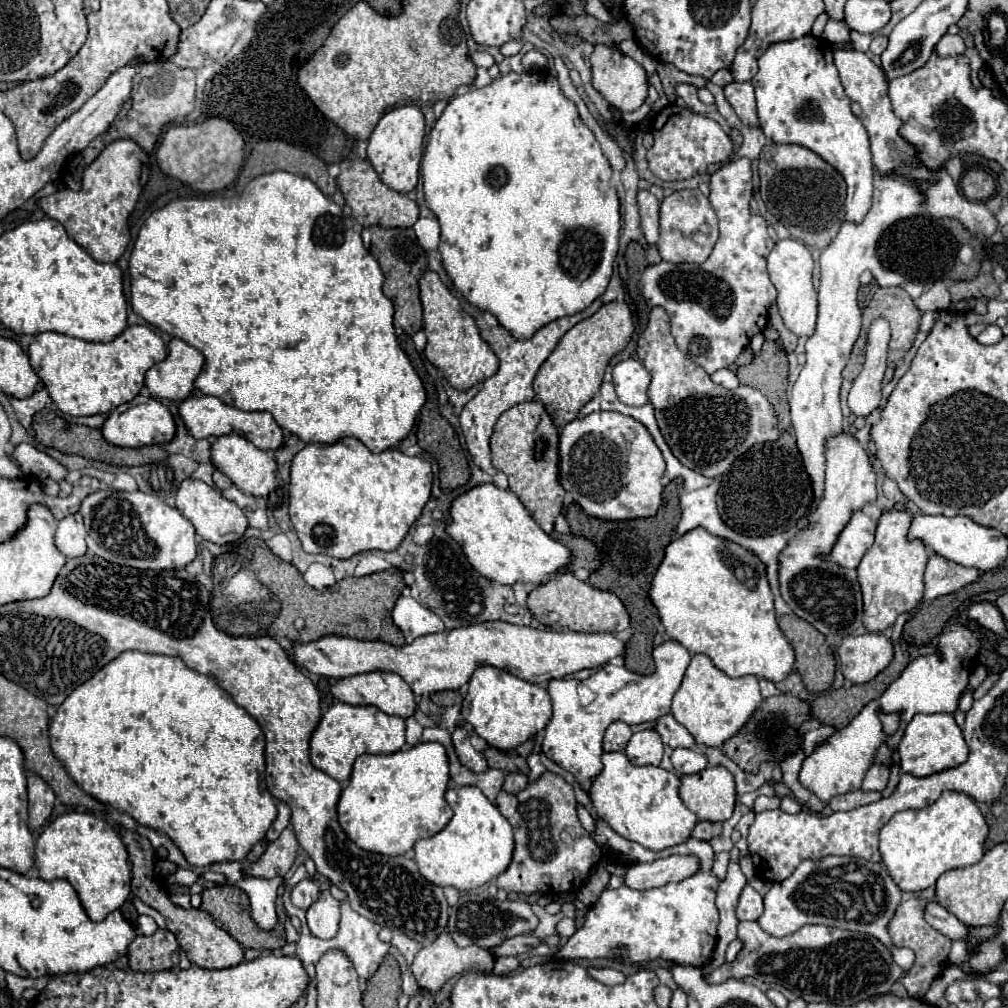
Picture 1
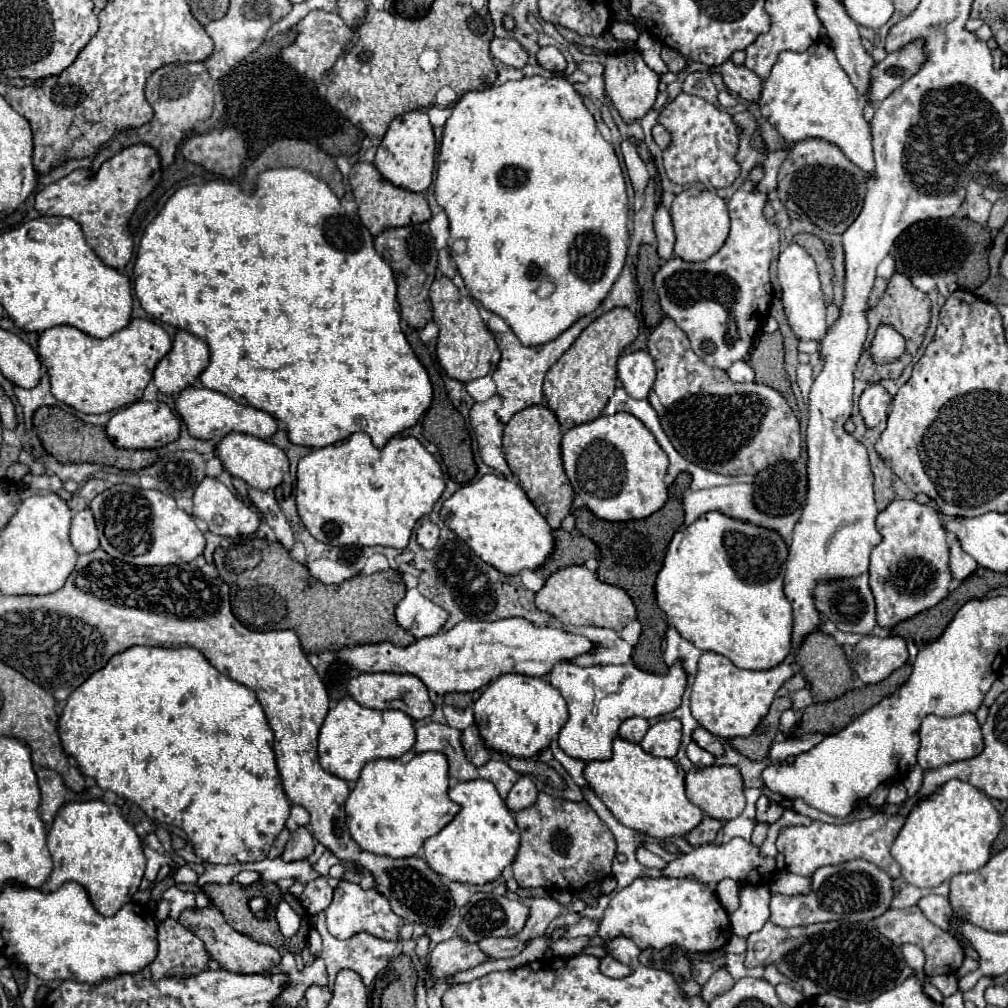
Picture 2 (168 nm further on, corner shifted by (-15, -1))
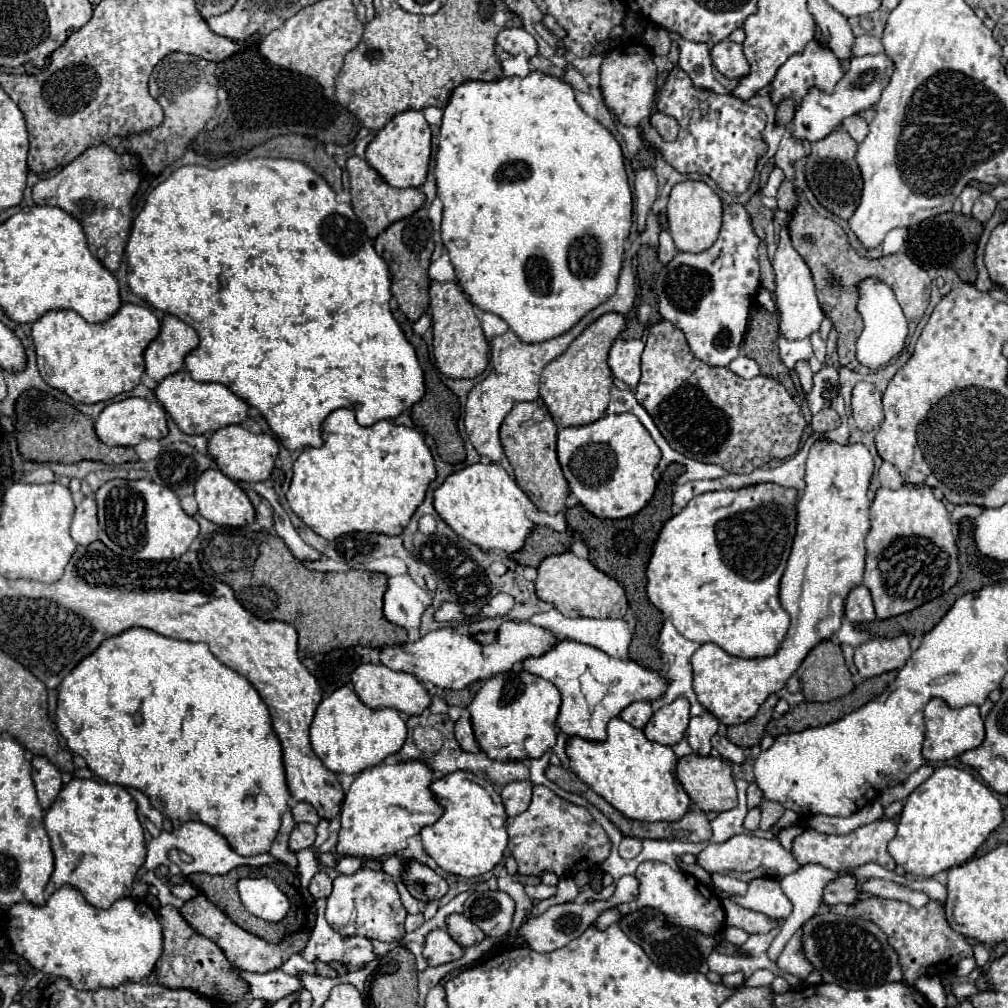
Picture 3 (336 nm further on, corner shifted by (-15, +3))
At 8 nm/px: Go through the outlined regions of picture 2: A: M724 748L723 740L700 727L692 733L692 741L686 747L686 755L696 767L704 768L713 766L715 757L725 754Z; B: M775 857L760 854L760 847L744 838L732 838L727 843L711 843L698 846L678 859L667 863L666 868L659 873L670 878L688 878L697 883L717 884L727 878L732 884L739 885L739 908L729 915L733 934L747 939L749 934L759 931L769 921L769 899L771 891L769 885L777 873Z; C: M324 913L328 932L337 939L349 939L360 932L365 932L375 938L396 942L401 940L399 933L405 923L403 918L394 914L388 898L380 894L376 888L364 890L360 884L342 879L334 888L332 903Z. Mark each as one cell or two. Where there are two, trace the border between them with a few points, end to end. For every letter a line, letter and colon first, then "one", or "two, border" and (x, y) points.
A: two, border (692, 741), (695, 741), (714, 757)
B: two, border (768, 885), (765, 883), (744, 884), (740, 888)
C: one

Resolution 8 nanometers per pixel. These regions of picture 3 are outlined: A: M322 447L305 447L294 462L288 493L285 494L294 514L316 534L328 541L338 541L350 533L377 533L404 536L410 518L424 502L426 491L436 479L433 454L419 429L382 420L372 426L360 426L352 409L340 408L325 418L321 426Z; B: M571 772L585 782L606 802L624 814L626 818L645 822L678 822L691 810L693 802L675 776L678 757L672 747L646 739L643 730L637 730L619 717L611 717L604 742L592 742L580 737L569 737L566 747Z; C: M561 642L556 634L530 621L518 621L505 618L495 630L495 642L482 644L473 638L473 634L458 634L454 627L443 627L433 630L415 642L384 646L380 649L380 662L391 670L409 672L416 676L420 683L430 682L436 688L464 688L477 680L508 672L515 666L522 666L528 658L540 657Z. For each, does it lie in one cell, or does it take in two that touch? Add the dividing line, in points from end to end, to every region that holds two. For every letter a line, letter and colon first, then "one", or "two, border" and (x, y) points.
A: one
B: one
C: one

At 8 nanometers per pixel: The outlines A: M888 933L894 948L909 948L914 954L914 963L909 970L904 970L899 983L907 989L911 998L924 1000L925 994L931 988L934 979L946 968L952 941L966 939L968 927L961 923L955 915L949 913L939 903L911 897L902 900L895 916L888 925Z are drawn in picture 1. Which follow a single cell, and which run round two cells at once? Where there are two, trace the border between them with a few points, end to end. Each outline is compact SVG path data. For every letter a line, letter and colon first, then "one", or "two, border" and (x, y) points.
A: two, border (930, 902), (925, 908), (924, 918), (934, 928), (952, 940)

